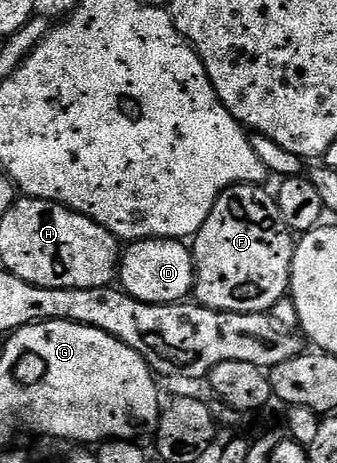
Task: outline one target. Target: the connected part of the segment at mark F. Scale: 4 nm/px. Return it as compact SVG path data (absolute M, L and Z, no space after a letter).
M259 184L230 186L213 204L209 220L205 220L205 224L201 224L201 228L196 232L193 239L193 298L198 305L234 314L266 314L288 293L296 239L285 220L281 220L281 212L275 203L275 194L263 189L267 188Z

